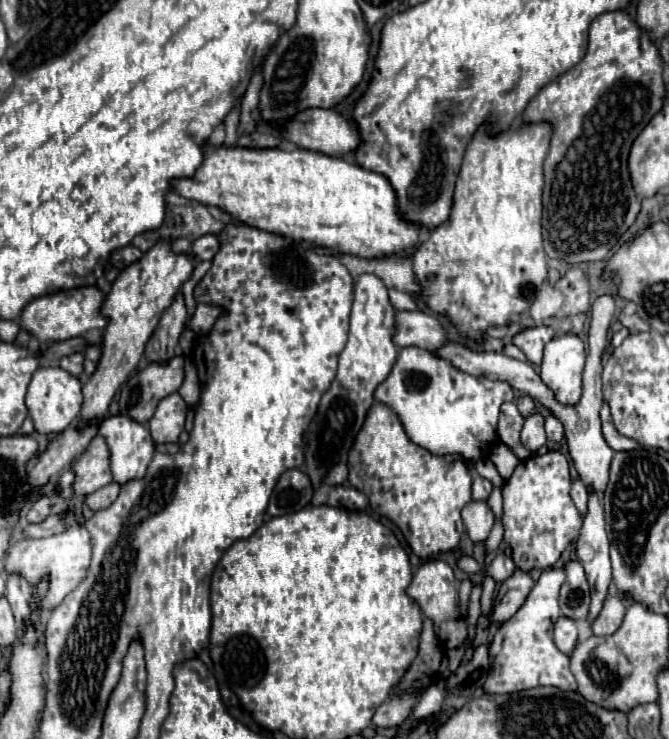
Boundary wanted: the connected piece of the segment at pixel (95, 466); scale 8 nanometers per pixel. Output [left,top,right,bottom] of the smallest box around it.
[72,434,112,496]

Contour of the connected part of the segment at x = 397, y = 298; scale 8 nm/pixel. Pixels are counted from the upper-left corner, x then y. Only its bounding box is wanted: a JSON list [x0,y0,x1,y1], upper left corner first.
[390,288,416,310]

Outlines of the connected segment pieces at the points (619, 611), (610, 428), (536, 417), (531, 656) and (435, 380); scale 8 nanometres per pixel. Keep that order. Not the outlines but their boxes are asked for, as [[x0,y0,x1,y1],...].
[[592,594,626,636],[600,404,642,452],[520,414,546,452],[484,570,576,694],[374,346,514,464]]

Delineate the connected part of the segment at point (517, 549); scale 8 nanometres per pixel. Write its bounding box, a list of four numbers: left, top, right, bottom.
[502,450,582,568]

